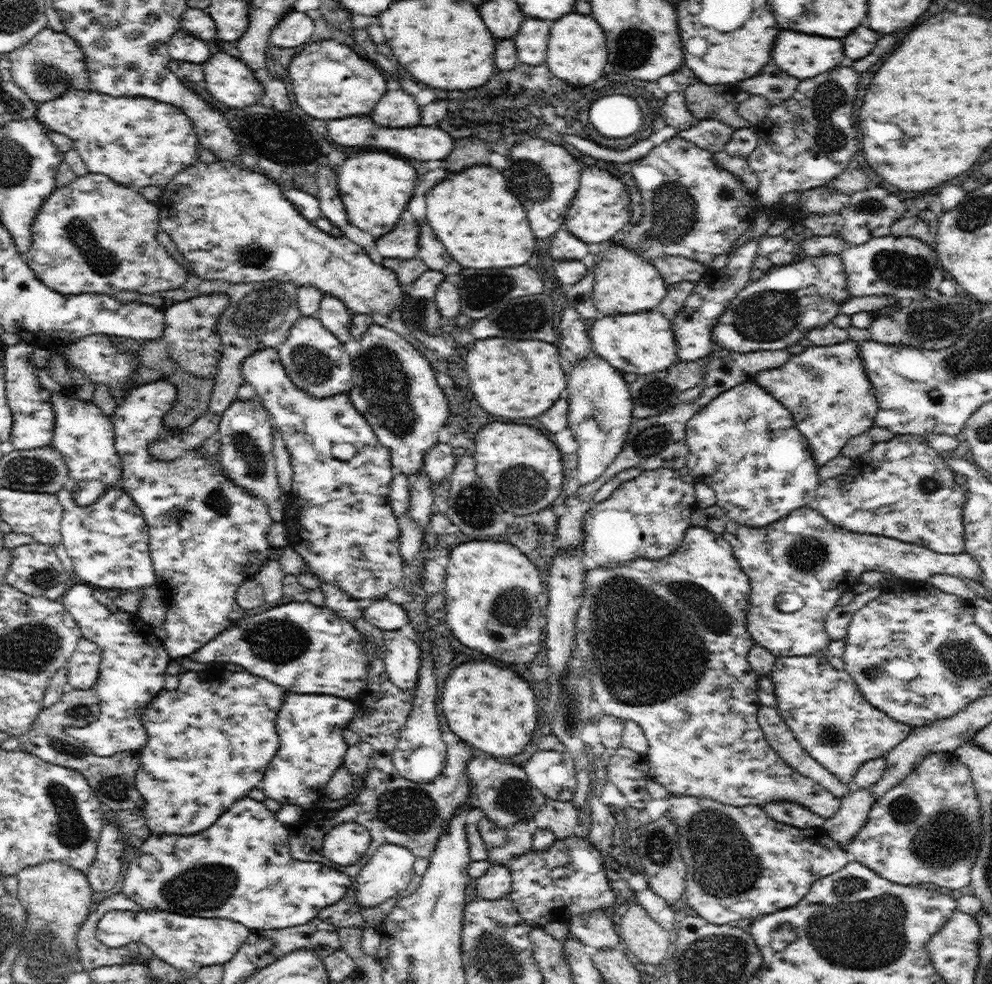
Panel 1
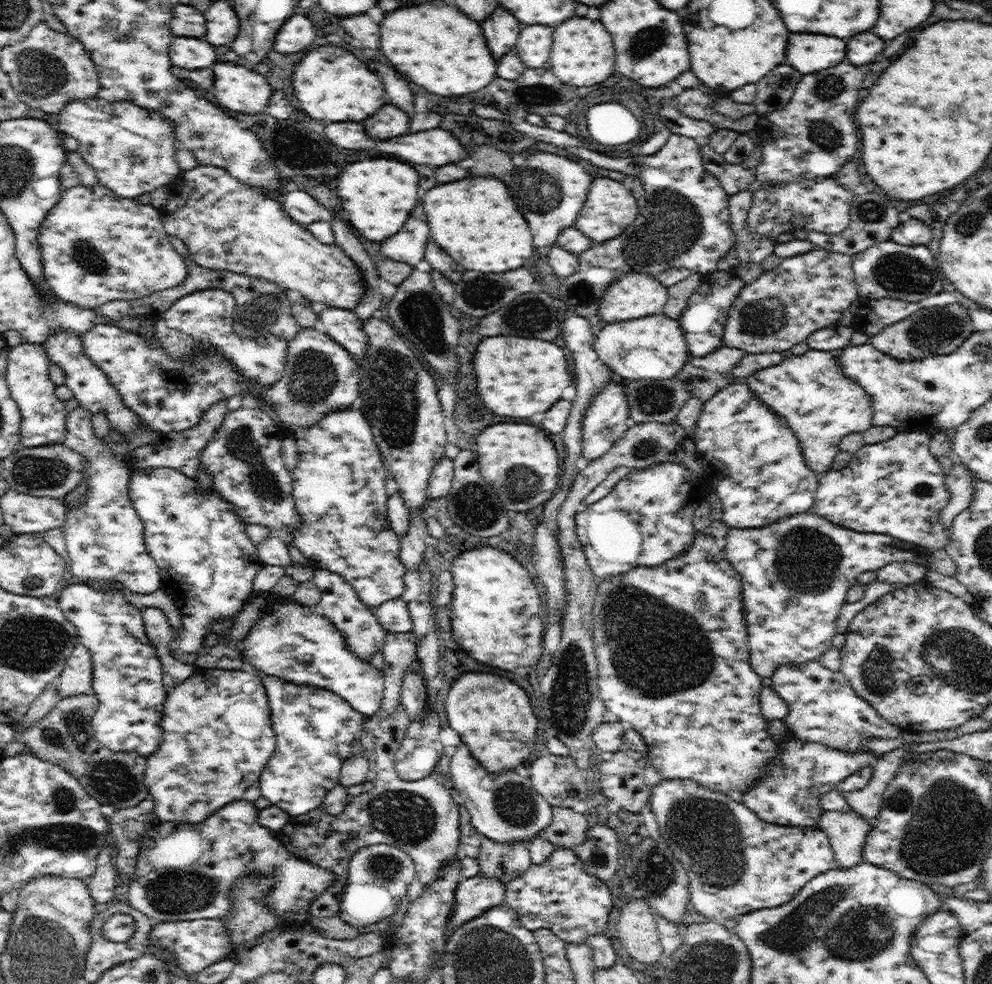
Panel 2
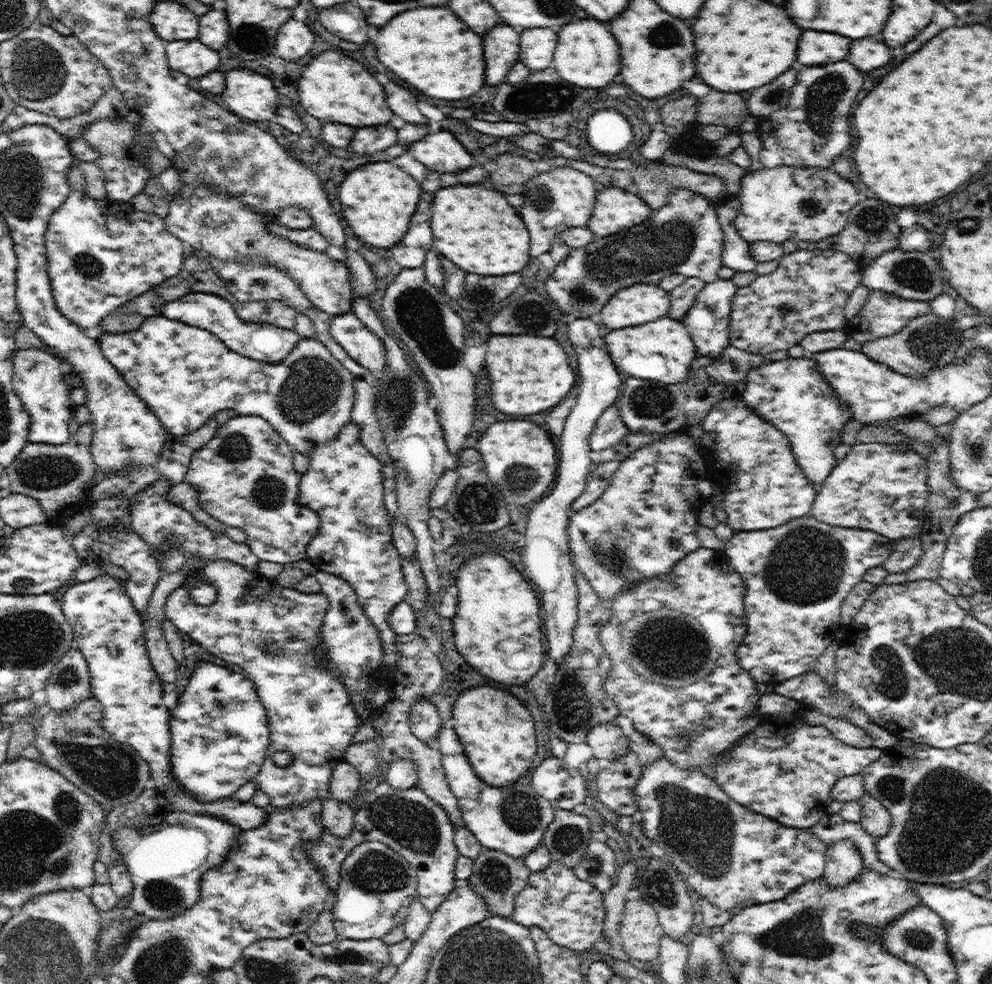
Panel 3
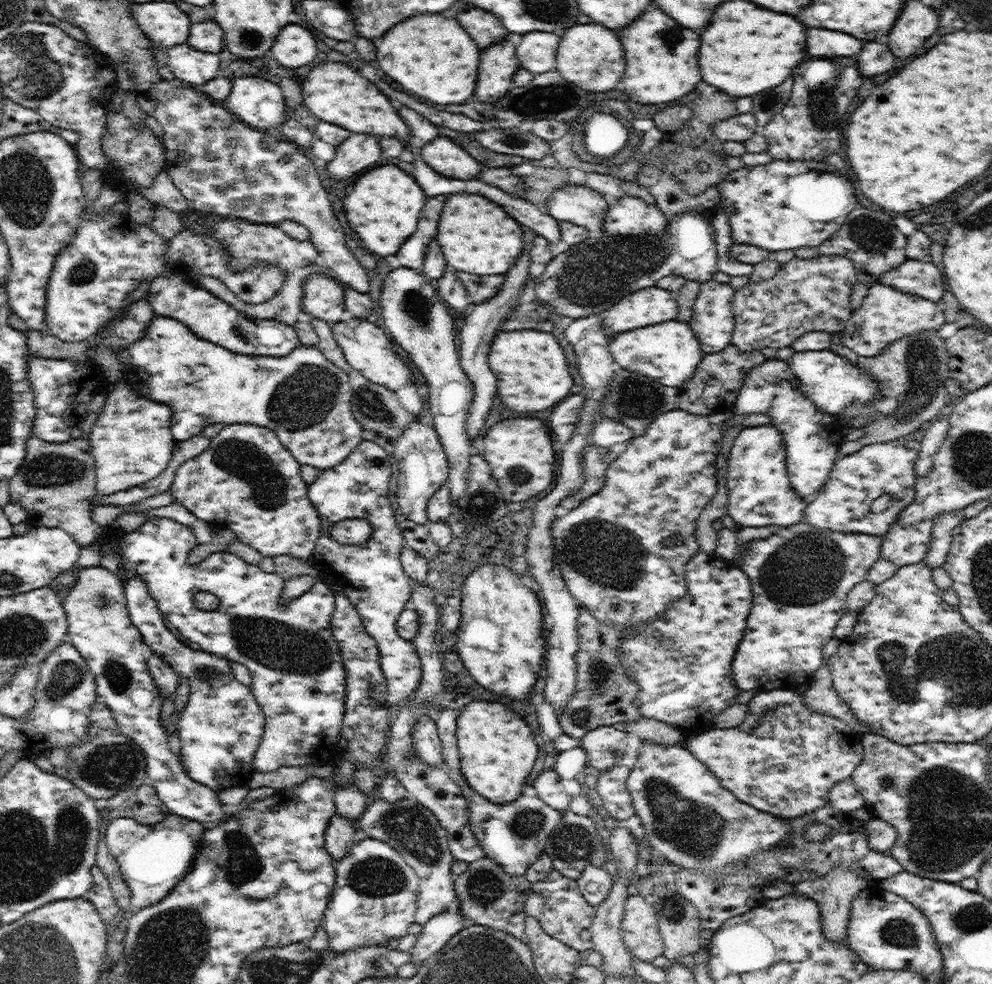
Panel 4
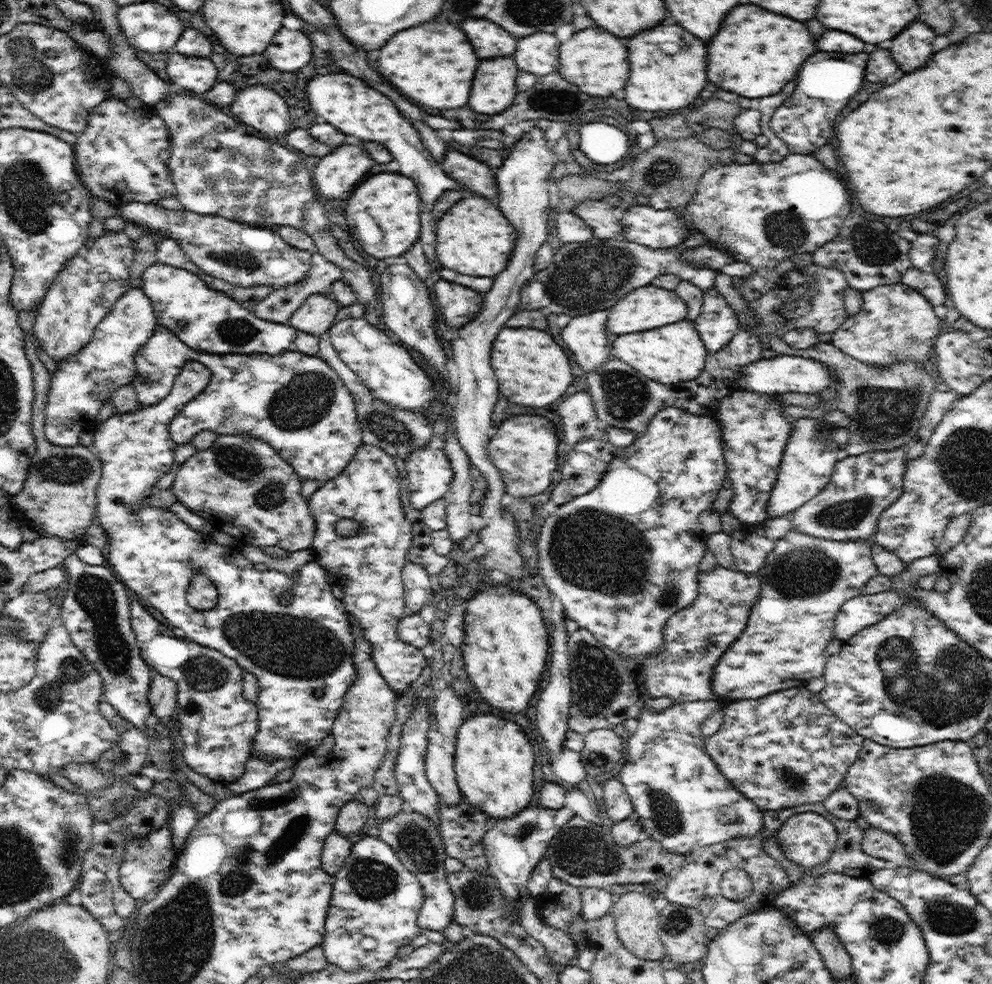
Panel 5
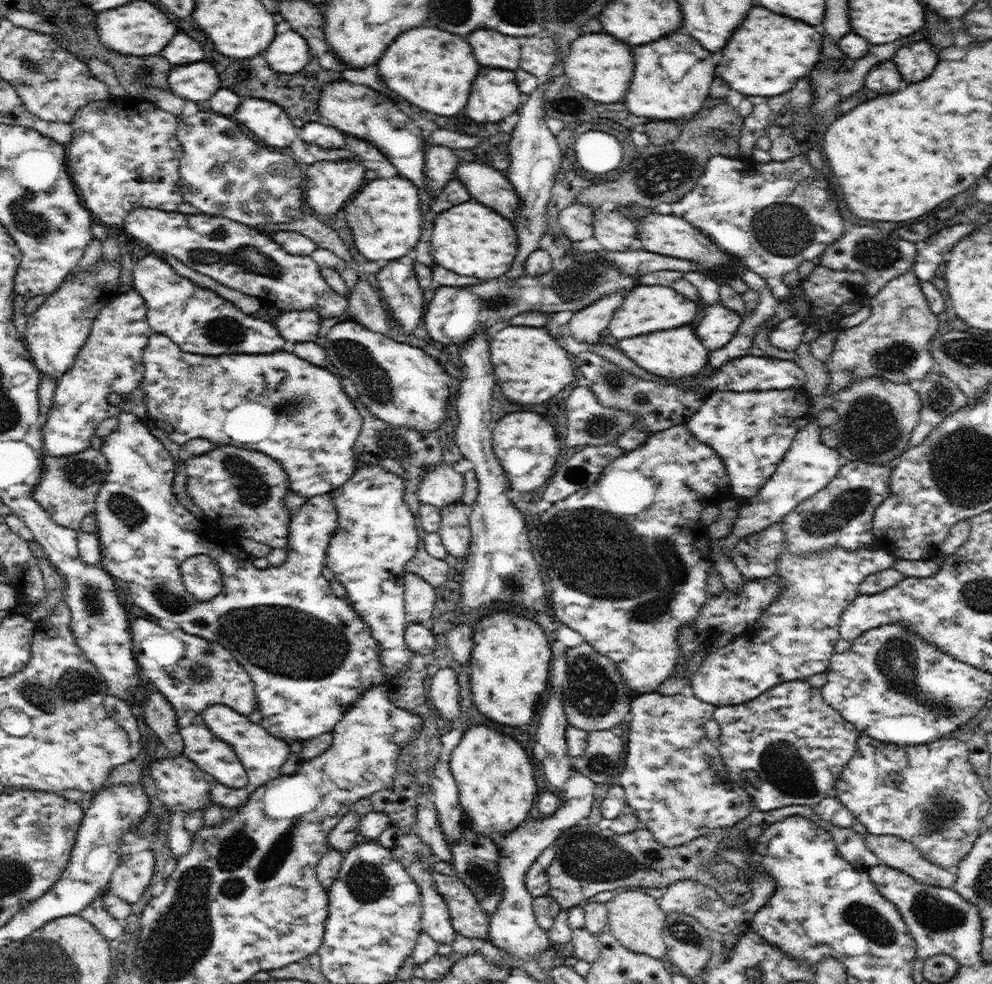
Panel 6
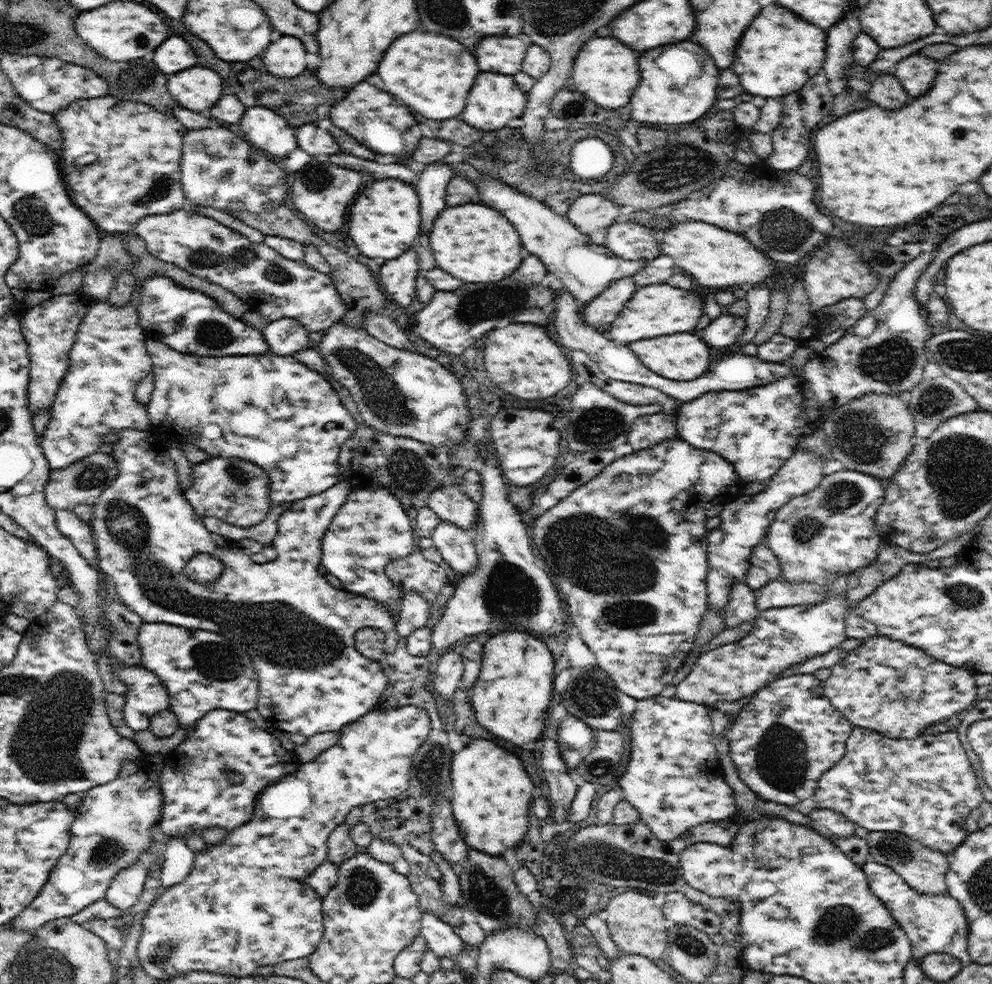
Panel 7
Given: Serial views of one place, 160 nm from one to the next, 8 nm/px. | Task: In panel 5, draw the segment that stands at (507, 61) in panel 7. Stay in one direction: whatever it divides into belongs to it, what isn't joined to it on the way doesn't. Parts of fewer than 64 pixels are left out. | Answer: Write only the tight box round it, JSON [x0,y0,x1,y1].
[462,18,518,60]

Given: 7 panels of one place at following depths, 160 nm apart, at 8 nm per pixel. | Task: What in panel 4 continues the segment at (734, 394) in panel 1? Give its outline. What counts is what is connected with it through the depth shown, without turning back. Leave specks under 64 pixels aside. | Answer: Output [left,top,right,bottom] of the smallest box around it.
[726,423,807,526]

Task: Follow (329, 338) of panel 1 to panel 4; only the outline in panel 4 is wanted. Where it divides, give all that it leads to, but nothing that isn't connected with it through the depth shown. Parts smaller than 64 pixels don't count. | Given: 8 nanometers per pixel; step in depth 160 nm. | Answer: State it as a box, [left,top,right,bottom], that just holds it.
[117,315,362,470]

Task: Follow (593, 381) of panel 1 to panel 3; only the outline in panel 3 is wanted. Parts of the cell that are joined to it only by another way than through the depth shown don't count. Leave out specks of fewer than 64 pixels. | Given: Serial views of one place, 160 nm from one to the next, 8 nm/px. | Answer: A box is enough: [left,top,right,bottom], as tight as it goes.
[589,404,629,452]

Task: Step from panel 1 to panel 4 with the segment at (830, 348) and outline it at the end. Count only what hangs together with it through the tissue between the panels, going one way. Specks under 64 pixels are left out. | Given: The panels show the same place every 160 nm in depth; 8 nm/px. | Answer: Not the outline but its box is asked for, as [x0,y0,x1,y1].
[732,358,844,504]

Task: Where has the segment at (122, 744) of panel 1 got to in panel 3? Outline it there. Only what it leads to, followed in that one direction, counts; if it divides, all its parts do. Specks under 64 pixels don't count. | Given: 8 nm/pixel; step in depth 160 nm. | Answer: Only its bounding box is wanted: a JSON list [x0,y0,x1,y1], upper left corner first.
[61,574,270,831]

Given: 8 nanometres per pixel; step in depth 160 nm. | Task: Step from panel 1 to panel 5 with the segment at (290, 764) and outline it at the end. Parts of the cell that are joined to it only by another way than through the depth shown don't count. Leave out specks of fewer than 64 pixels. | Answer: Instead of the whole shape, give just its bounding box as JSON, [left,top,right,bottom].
[92,360,357,760]

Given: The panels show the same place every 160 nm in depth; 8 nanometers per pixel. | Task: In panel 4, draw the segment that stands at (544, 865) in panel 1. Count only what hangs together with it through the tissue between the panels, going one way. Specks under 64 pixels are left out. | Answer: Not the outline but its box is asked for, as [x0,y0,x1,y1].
[523,870,597,955]

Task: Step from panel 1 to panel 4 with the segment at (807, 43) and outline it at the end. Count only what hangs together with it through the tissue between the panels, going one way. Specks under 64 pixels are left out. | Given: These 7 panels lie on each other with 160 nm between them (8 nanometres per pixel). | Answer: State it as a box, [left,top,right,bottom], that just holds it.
[808,28,862,56]

